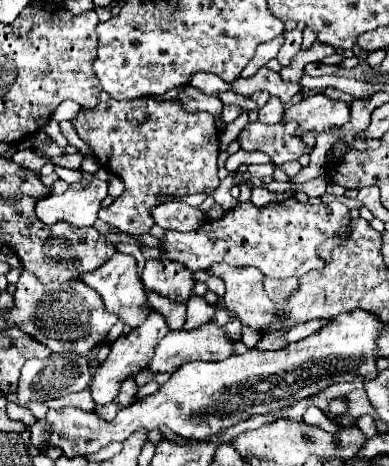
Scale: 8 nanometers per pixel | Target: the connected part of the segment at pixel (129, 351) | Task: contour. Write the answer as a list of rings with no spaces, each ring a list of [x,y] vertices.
[[[151,313],[149,319],[139,327],[133,329],[129,335],[119,337],[113,345],[111,345],[111,353],[109,357],[97,367],[95,375],[93,375],[93,383],[91,383],[91,397],[97,405],[105,405],[109,401],[113,401],[119,393],[121,381],[125,381],[125,377],[133,377],[139,371],[145,369],[145,365],[149,363],[149,357],[153,357],[153,349],[157,345],[157,341],[161,341],[161,337],[165,337],[169,333],[167,321],[159,315],[159,313]]]

